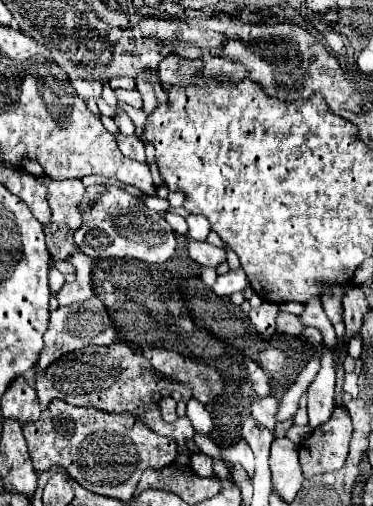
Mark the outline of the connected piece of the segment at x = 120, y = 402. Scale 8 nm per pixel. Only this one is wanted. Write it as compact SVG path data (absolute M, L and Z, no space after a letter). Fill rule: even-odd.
M112 343L106 347L86 347L78 349L74 353L68 353L66 357L60 357L50 365L46 371L36 373L34 389L38 395L38 405L48 407L52 399L62 399L70 405L82 405L82 407L96 407L110 413L122 413L132 411L148 423L150 429L158 431L160 435L174 437L180 445L180 451L188 453L184 441L194 435L192 423L188 417L180 417L174 423L162 421L162 415L158 413L158 405L152 403L152 393L162 389L174 389L176 383L170 379L164 379L154 371L154 367L136 351L132 351L126 343Z

